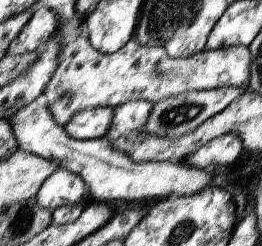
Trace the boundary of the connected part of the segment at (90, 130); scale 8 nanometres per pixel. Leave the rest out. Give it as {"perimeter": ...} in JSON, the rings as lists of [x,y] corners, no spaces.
{"perimeter":[[[98,107],[82,110],[72,116],[64,130],[75,139],[102,139],[108,134],[114,118],[114,107]]]}

